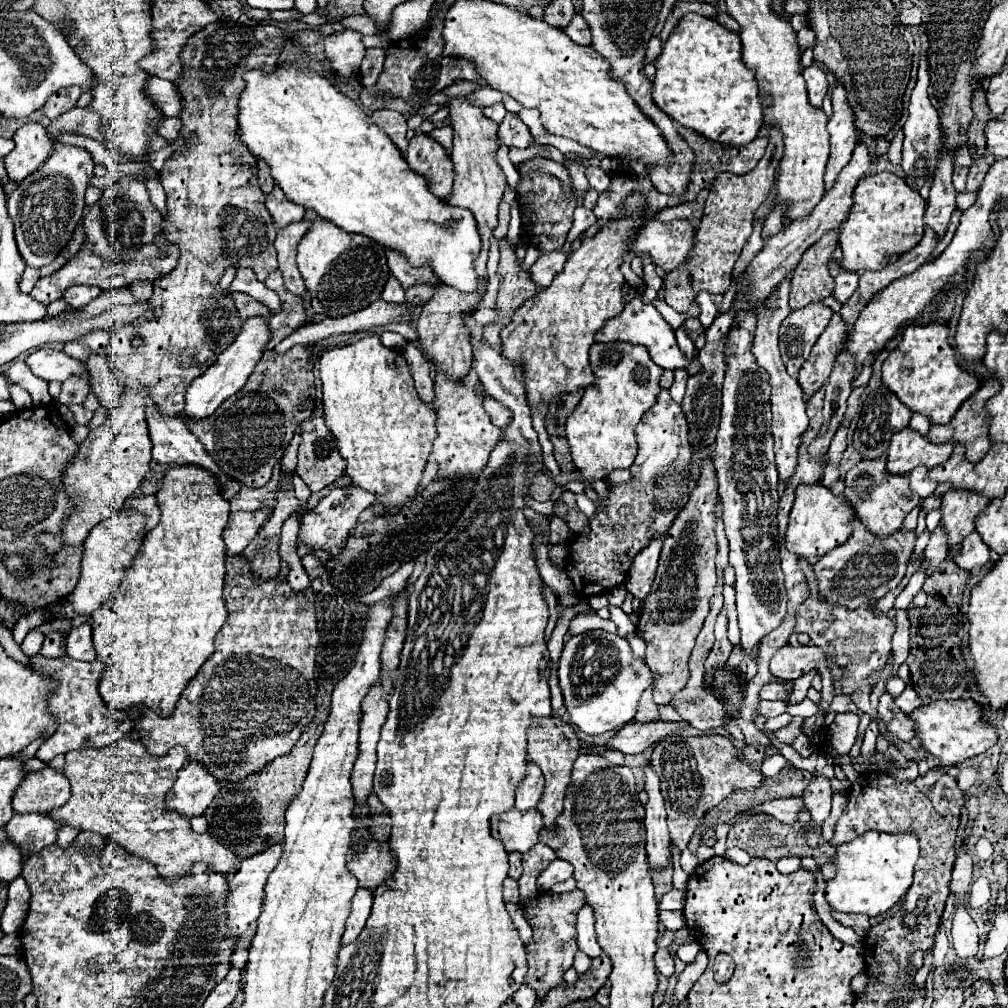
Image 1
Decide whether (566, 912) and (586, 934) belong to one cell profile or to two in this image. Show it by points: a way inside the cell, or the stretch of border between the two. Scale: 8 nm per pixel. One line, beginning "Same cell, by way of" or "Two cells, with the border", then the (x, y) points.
Two cells, with the border (579, 950), (577, 944), (576, 923), (578, 913), (580, 912), (580, 909), (585, 905), (585, 902)

